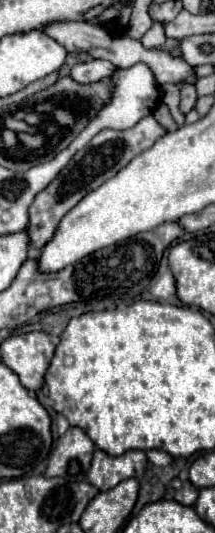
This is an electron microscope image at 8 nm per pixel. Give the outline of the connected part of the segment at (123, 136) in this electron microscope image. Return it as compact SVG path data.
M153 116L139 120L133 128L127 128L127 130L101 130L85 148L81 148L71 158L71 162L59 172L59 176L43 192L39 192L39 196L35 196L35 200L29 208L29 226L27 226L29 244L33 248L43 248L55 236L61 218L75 204L79 204L89 192L99 188L105 180L115 176L137 154L151 148L155 144L155 140L161 138L165 132L167 130L163 126L159 126Z

